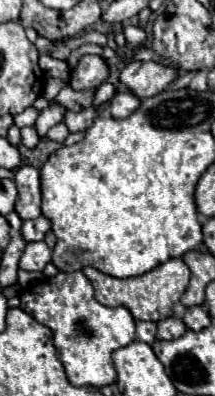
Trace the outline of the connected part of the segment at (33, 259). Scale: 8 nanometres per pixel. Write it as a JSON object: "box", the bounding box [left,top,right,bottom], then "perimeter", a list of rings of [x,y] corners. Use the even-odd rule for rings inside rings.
{"box":[19,241,51,271],"perimeter":[[[37,241],[37,243],[27,243],[19,267],[23,271],[43,271],[49,261],[51,261],[51,249],[47,247],[45,241]]]}

